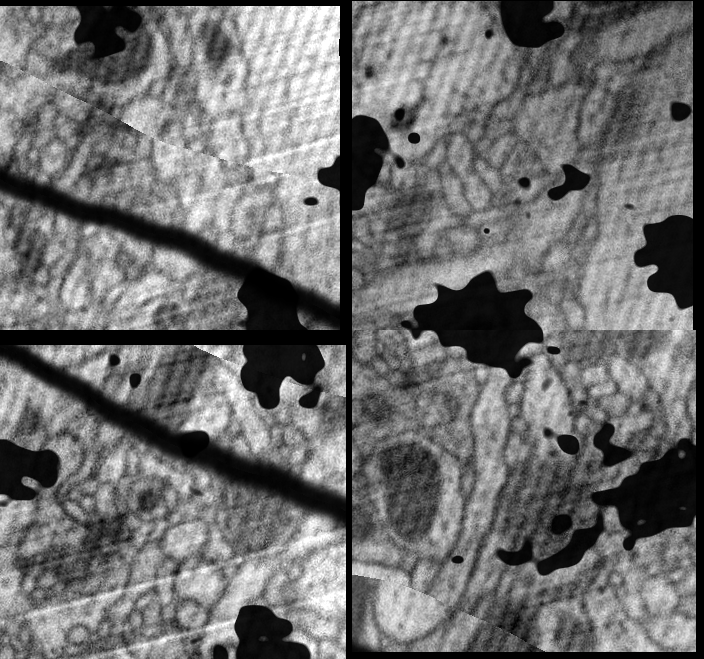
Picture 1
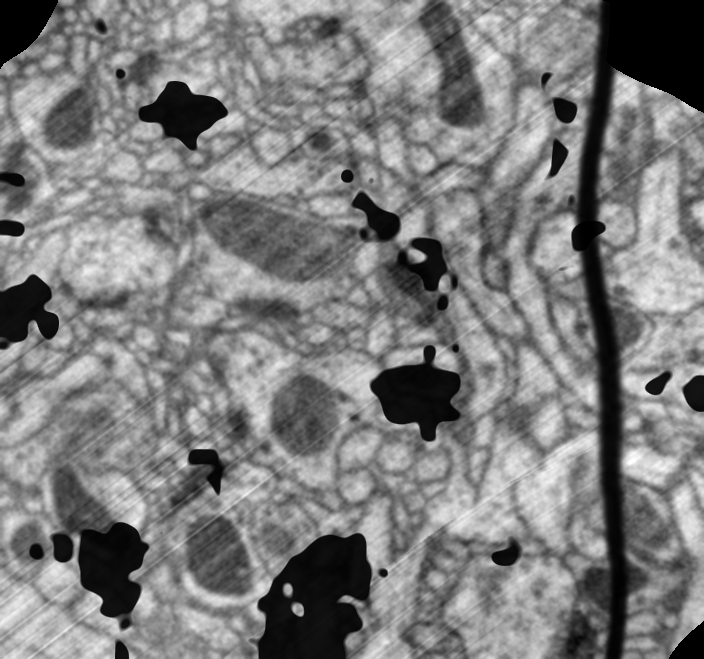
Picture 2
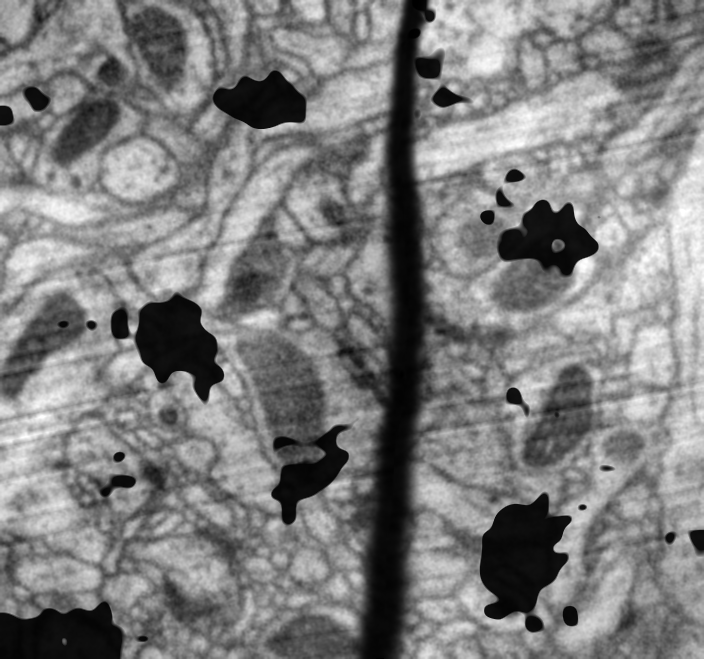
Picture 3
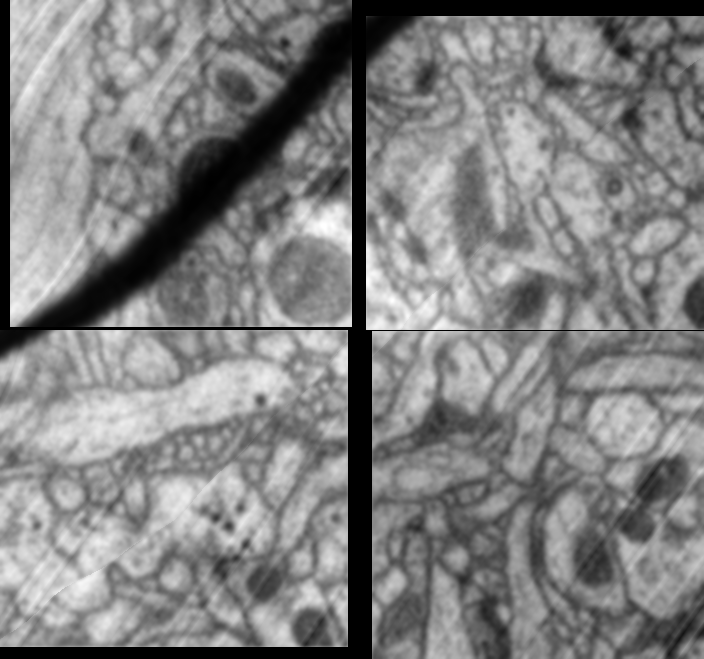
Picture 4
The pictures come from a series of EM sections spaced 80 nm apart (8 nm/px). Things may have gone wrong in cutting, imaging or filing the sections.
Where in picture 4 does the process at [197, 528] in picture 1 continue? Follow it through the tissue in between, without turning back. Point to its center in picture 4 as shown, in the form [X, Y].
[606, 149]

